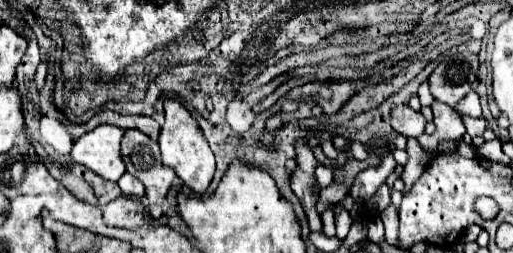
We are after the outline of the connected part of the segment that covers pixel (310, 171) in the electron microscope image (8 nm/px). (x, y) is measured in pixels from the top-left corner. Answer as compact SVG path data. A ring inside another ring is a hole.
M297 141L297 169L291 175L291 189L299 197L303 209L307 213L309 229L321 231L323 229L321 217L315 209L317 195L319 195L319 189L315 183L315 165L317 165L317 161L313 157L313 151L305 145L305 141Z

